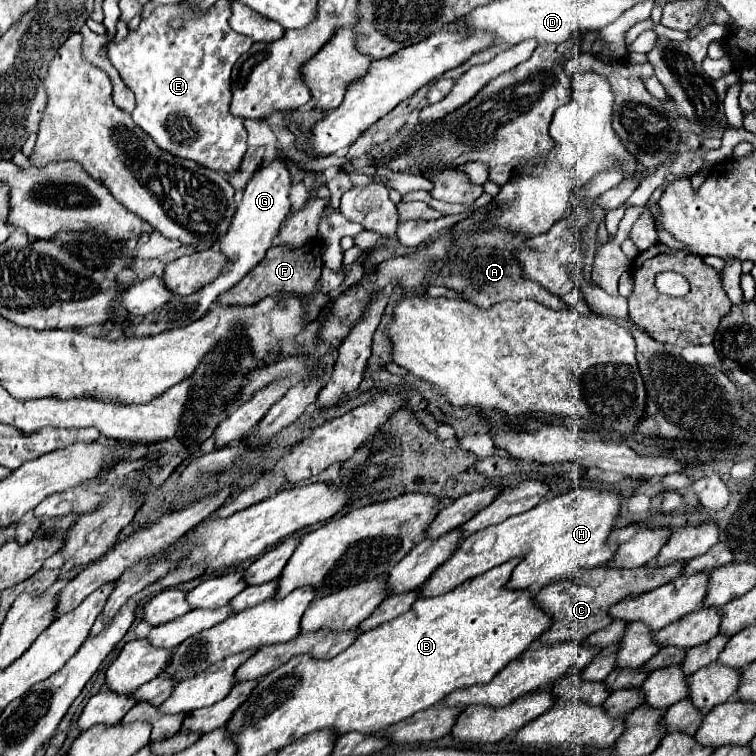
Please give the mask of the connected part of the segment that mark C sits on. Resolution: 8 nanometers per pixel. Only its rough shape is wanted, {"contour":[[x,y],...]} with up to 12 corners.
{"contour":[[686,563],[578,569],[536,595],[554,625],[538,643],[584,641],[608,609],[682,575]]}

